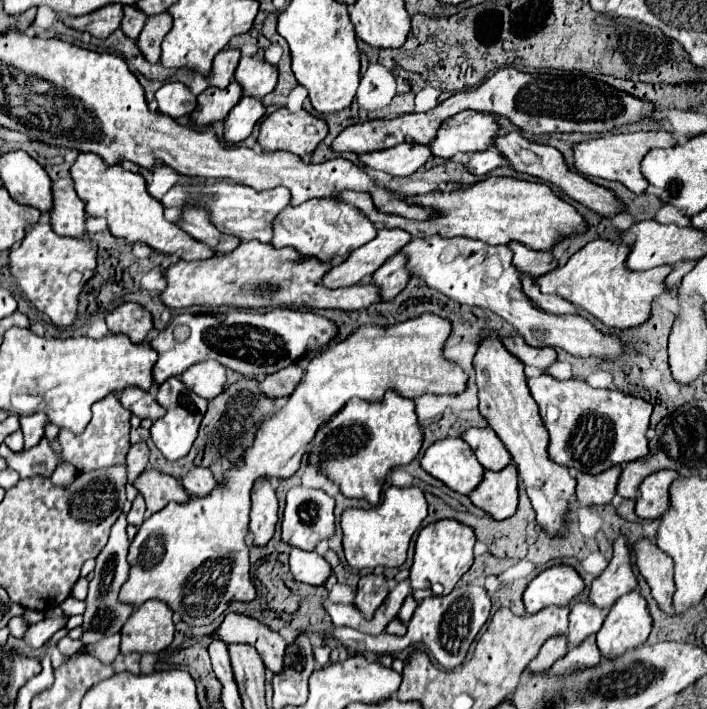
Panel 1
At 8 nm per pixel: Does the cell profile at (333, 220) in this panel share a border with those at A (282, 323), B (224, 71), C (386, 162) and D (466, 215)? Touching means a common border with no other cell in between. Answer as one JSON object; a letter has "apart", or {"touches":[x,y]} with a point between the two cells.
{"A":"apart","B":"apart","C":"apart","D":{"touches":[359,210]}}

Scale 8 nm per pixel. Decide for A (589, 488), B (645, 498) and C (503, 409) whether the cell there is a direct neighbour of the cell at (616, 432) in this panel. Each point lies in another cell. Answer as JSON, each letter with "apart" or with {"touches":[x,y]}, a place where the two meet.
{"A":{"touches":[600,472]},"B":"apart","C":{"touches":[543,426]}}

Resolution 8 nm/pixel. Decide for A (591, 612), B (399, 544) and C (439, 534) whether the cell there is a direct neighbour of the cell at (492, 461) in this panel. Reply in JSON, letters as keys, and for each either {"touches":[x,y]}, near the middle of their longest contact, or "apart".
{"A":"apart","B":"apart","C":"apart"}

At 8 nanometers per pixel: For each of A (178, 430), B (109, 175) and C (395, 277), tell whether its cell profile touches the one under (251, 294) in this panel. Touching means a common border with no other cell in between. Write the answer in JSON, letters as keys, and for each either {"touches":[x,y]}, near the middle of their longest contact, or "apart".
{"A":"apart","B":{"touches":[195,259]},"C":{"touches":[376,287]}}

